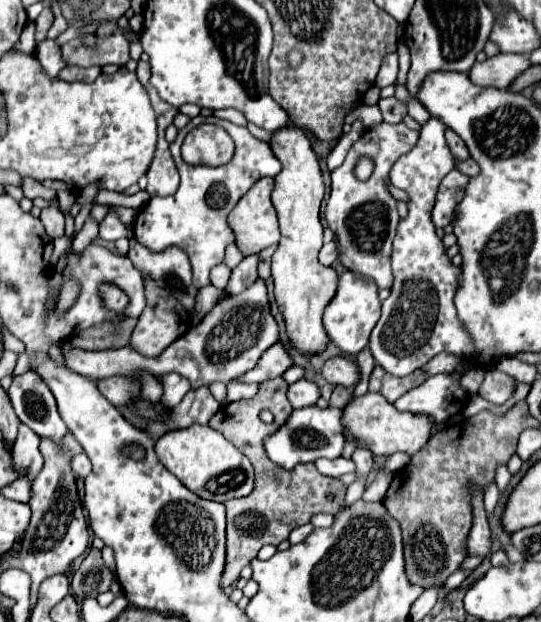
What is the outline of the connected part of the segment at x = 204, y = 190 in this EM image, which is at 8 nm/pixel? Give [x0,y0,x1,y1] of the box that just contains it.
[133,117,281,289]

